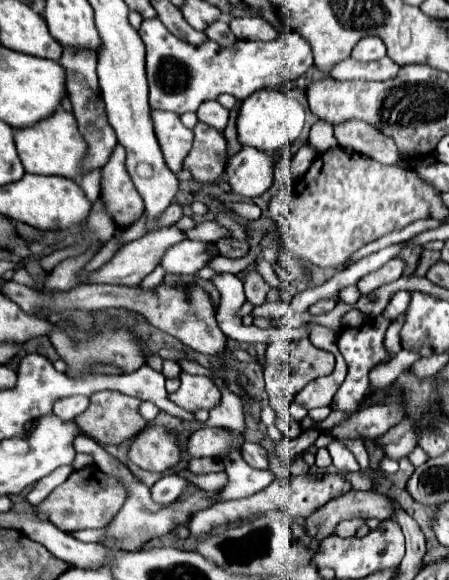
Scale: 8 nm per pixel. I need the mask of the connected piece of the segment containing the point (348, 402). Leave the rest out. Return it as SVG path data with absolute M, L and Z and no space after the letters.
M376 316L376 318L370 318L364 326L360 328L344 328L340 332L340 338L338 338L338 348L348 364L348 376L346 380L342 382L340 390L336 392L330 408L332 410L348 410L348 412L354 412L358 406L360 406L360 400L364 398L364 394L368 392L368 372L386 358L386 352L384 352L384 346L382 346L382 340L384 340L384 332L388 328L390 320L382 318L382 316Z

